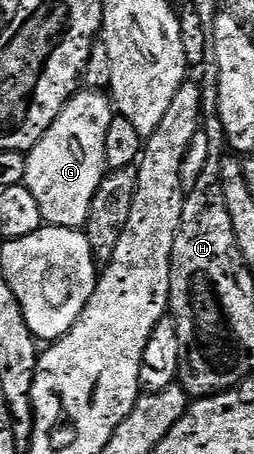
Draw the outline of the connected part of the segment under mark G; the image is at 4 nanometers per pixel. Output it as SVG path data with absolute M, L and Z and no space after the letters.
M85 88L77 91L62 107L58 119L40 136L33 149L27 150L25 177L23 184L34 195L38 203L38 211L42 211L44 225L57 225L67 229L83 230L88 224L90 207L94 203L94 195L102 183L106 172L106 133L114 116L114 106L103 92Z

